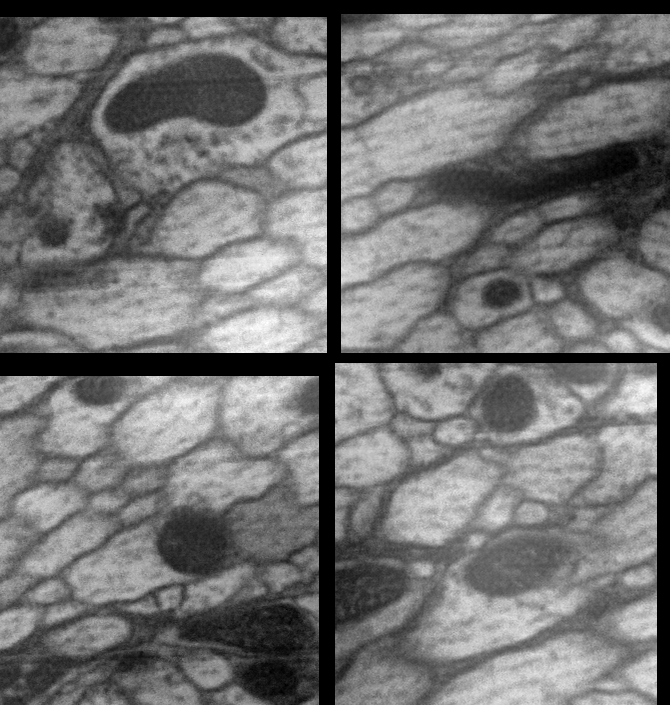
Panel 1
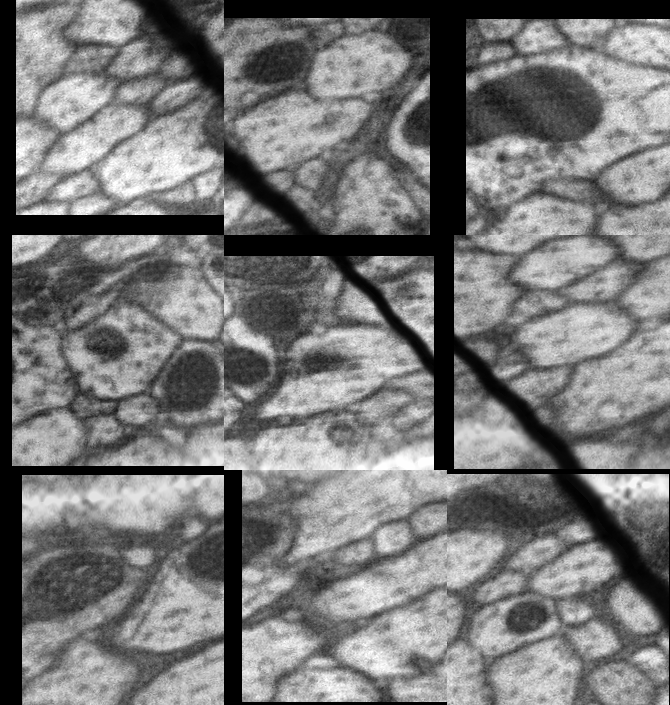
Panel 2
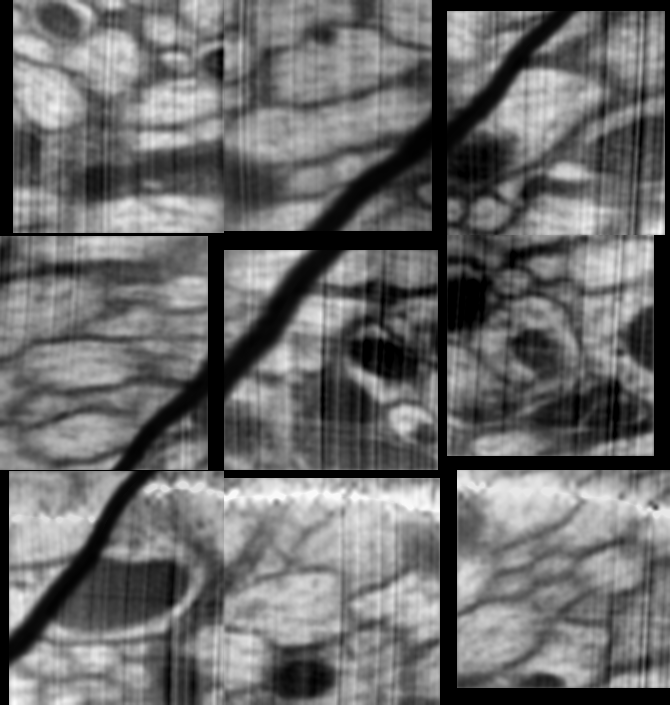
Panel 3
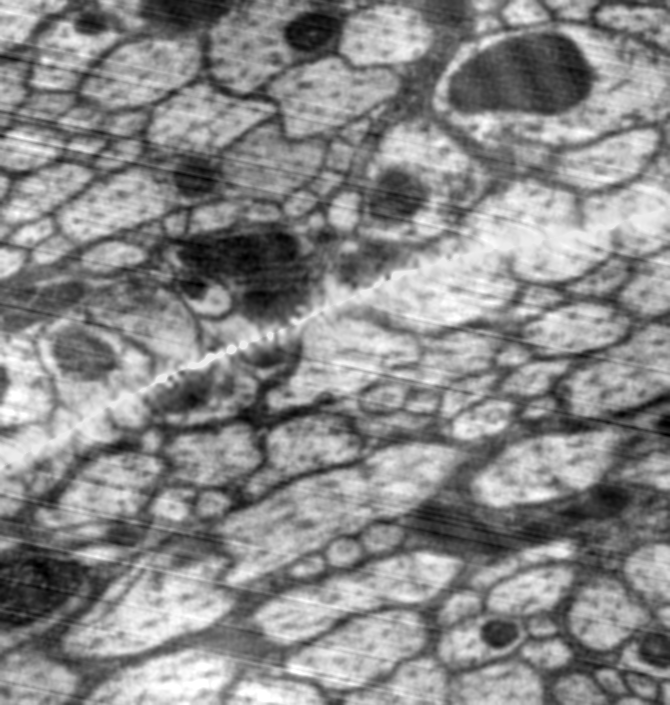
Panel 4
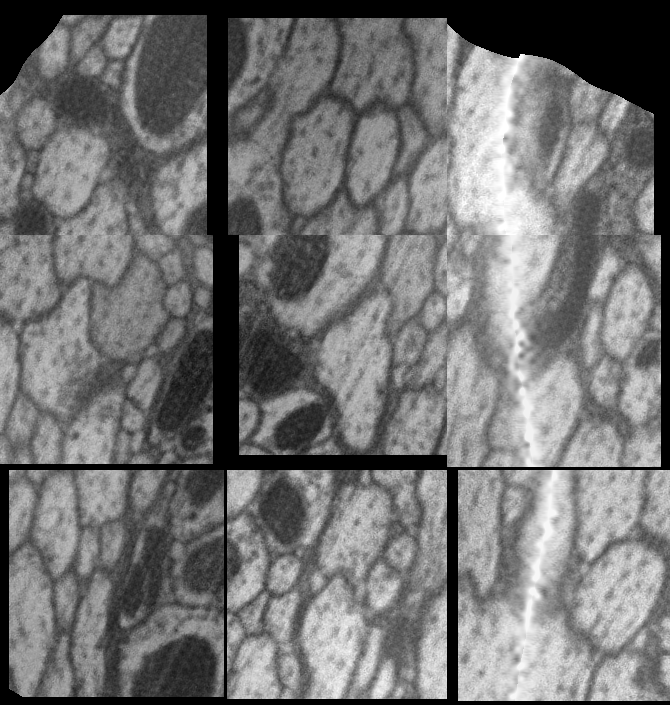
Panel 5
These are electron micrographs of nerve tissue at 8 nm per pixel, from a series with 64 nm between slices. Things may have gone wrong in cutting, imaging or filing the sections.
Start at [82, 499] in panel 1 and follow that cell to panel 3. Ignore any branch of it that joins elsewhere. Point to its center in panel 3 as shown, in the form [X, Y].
[614, 569]

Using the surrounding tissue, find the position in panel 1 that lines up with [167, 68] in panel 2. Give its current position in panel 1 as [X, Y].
[121, 488]

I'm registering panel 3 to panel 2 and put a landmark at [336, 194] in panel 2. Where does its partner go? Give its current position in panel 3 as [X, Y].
[249, 531]

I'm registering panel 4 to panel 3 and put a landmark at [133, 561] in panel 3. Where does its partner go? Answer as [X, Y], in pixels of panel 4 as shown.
[502, 110]

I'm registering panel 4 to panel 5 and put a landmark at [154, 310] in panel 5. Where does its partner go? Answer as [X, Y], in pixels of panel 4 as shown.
[280, 186]

